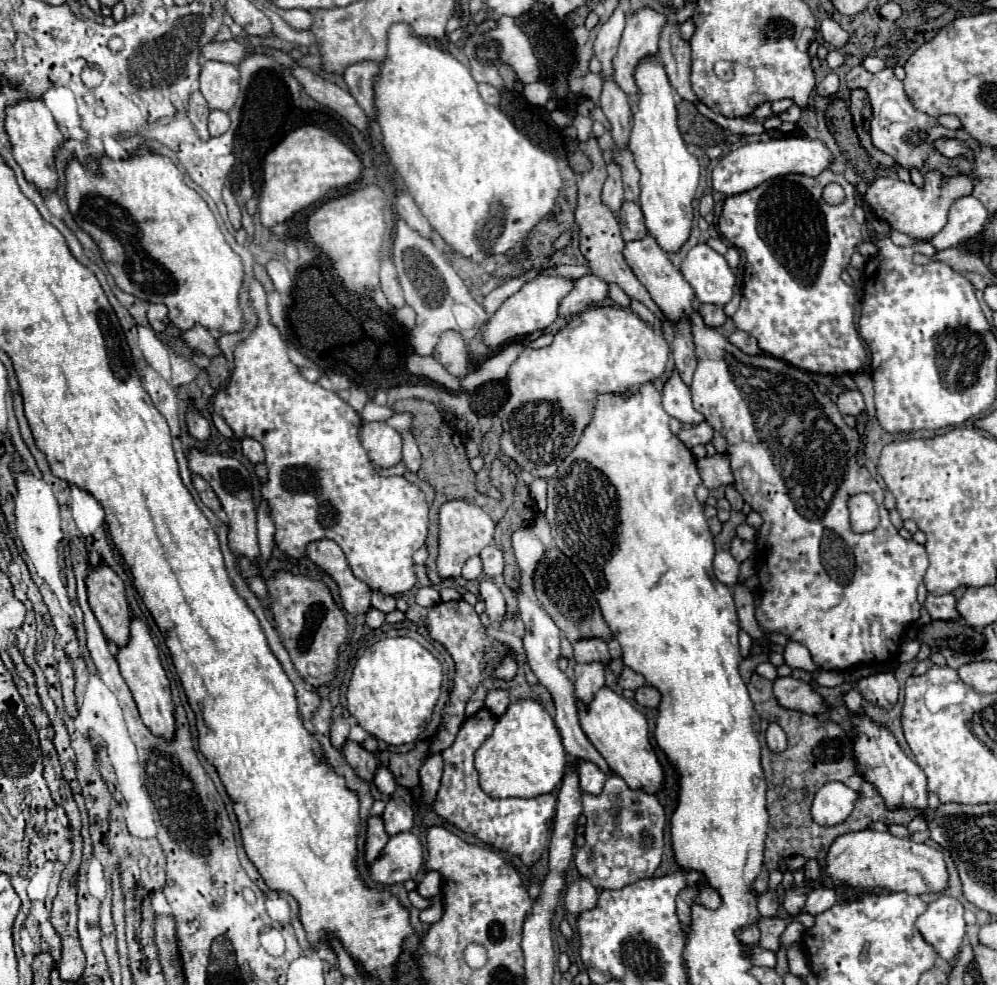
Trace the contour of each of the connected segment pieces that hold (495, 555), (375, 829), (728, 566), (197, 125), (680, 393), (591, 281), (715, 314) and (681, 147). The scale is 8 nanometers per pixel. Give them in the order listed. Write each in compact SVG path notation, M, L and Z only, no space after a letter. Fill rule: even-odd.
M496 545L484 547L484 551L480 553L480 559L482 559L482 573L484 573L486 577L502 575L504 561L502 561L502 551L500 551Z
M370 817L368 819L368 829L366 829L366 841L364 841L364 859L366 863L372 863L374 859L380 857L380 851L388 843L388 835L384 831L382 819L380 817Z
M720 551L714 557L714 575L720 579L720 583L732 587L738 581L738 561L730 555L730 551Z
M196 91L196 93L190 97L188 119L192 121L192 125L194 125L194 129L198 131L200 139L204 139L204 141L208 141L208 139L210 139L210 135L208 135L208 113L210 113L208 103L204 101L202 93L200 93L200 91Z
M674 373L666 385L664 385L664 411L678 419L684 425L696 425L702 423L704 417L692 407L692 399L690 399L690 389L684 385L684 381L680 379L678 373Z
M584 275L580 279L576 279L572 291L560 301L560 311L558 311L558 317L572 317L580 311L584 311L586 307L590 307L592 303L598 303L606 297L608 293L608 285L594 277L594 275Z
M702 305L700 315L708 327L720 327L726 323L726 315L722 307L716 307L716 305Z
M656 55L640 59L634 71L634 81L638 87L638 105L632 113L632 135L628 151L634 155L636 167L640 171L640 207L648 231L654 235L658 245L666 251L678 251L692 227L692 201L698 189L700 165L694 155L688 153L682 135L676 125L676 103L674 93L668 83L666 71Z

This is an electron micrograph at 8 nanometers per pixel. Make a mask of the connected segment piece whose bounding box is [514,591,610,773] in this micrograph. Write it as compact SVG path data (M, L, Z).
M516 591L514 599L518 603L518 615L520 615L520 619L526 625L526 635L522 639L524 651L526 651L526 661L528 661L530 669L534 671L534 675L538 677L538 681L548 689L548 693L554 699L554 705L556 705L556 717L554 717L554 721L556 721L556 727L560 731L560 737L562 737L562 743L564 743L566 753L572 759L594 761L602 771L608 773L610 767L606 765L606 761L602 759L602 755L592 747L592 743L588 741L588 737L580 729L578 711L576 711L576 697L574 697L574 685L568 679L568 675L558 669L558 663L556 663L558 657L560 657L560 635L562 635L560 629L554 625L554 621L548 617L548 613L536 601L532 601L524 591Z

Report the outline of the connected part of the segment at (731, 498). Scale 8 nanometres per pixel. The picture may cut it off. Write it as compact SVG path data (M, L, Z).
M728 485L728 487L726 487L726 499L728 499L728 503L730 503L732 511L742 511L744 501L742 501L740 493L738 493L738 491L736 491L732 485Z

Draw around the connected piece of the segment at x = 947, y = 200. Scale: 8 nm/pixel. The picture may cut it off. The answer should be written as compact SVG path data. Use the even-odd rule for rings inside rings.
M926 171L924 185L914 185L912 181L904 183L904 181L892 179L892 177L878 177L870 183L870 187L864 195L864 201L892 229L906 233L910 239L930 241L934 235L938 235L944 229L952 203L960 197L972 195L974 187L976 187L976 177L968 177L968 175L944 177L940 171Z

